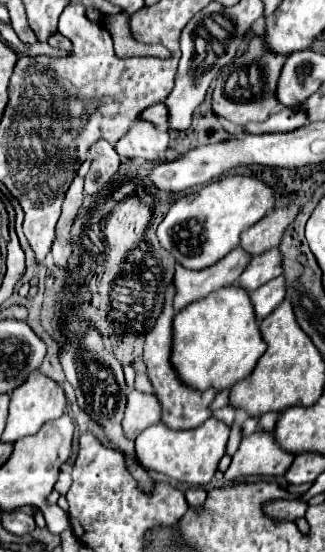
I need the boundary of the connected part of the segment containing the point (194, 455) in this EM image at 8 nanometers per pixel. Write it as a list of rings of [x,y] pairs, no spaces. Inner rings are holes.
[[[208,418],[202,426],[192,430],[170,430],[164,422],[148,426],[138,438],[136,438],[136,454],[142,460],[146,468],[152,468],[160,474],[166,474],[174,480],[200,486],[208,484],[218,468],[220,458],[226,452],[226,442],[230,436],[230,426],[216,418]]]

